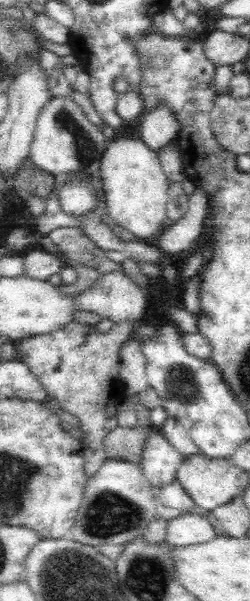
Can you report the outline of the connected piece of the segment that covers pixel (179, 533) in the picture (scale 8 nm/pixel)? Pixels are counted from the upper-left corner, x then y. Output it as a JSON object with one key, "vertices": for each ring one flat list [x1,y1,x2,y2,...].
{"vertices":[[183,513,169,520,165,541,170,546,194,546,214,540,217,535,208,518,198,513]]}

